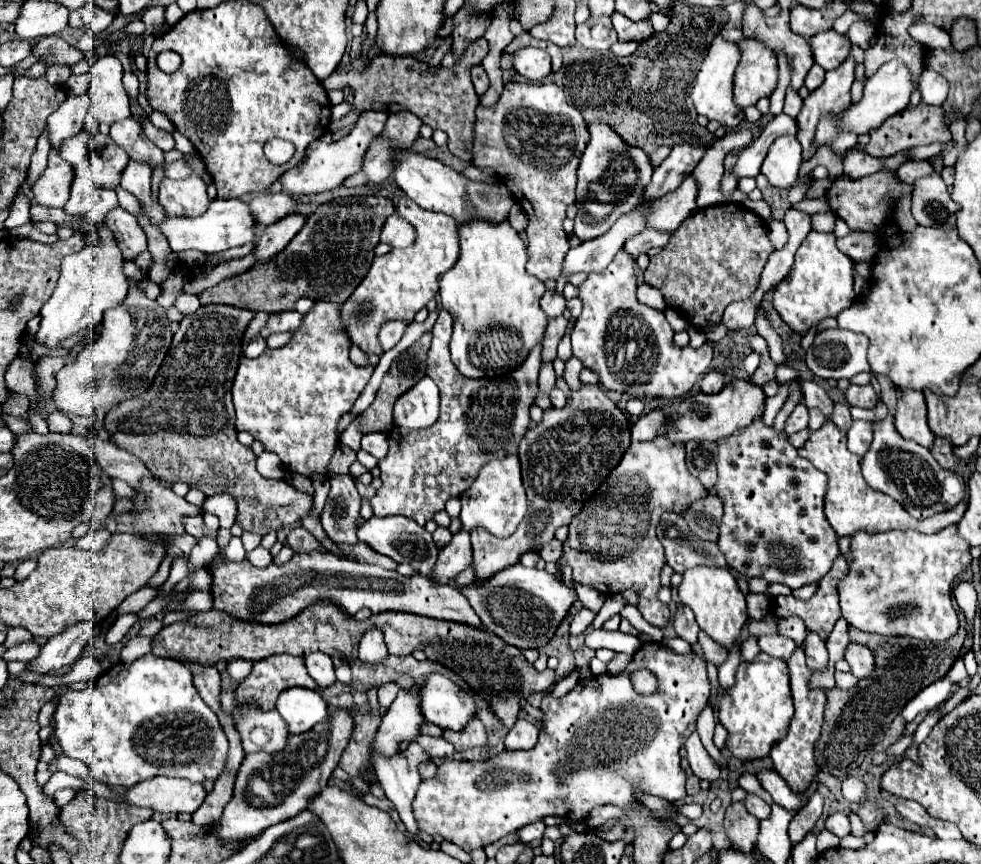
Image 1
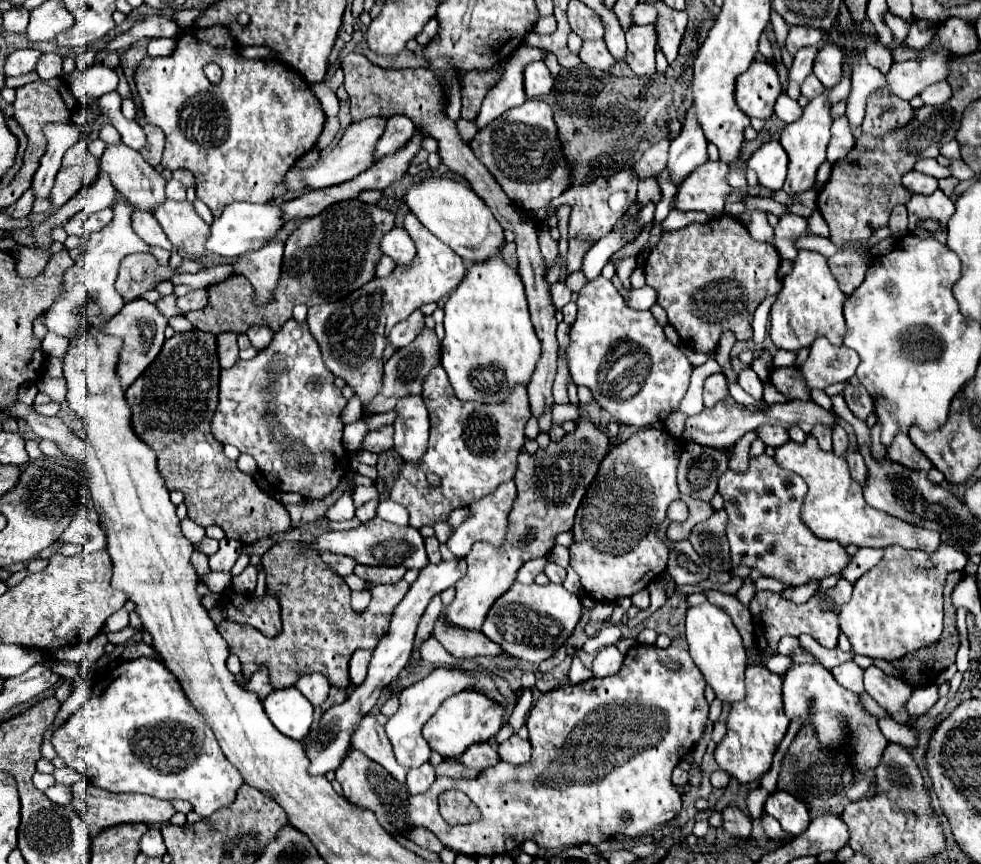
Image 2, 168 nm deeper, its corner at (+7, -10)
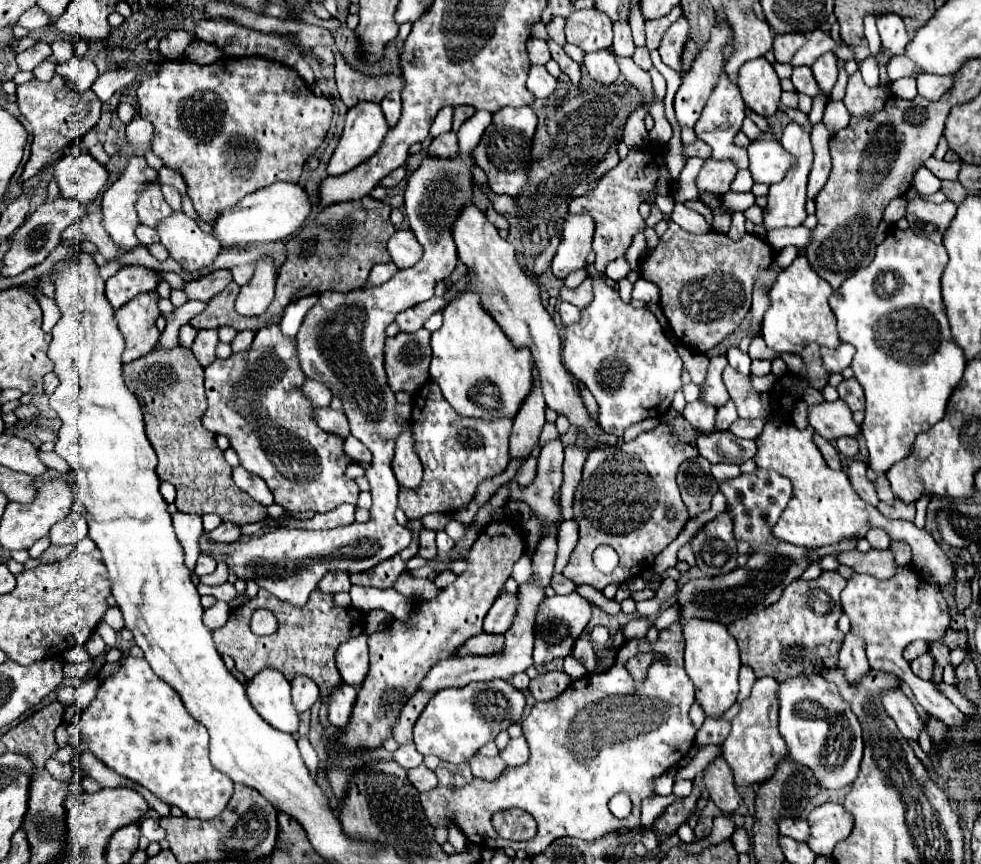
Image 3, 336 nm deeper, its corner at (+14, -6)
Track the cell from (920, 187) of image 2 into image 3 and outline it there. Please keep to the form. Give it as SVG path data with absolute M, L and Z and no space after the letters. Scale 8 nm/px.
M918 168L916 174L914 174L914 184L912 184L920 194L928 196L928 194L934 194L940 190L940 180L928 172L926 168Z

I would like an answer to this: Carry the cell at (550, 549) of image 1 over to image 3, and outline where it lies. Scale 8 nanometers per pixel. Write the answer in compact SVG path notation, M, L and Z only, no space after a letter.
M554 574L552 580L550 580L550 586L554 588L556 594L570 594L570 592L574 592L574 588L576 588L576 584L570 582L568 578L564 578L562 574Z

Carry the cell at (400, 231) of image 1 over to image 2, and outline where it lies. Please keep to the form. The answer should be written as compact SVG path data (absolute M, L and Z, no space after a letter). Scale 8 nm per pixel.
M393 228L381 240L383 254L391 256L397 266L407 266L415 258L415 244L405 228Z

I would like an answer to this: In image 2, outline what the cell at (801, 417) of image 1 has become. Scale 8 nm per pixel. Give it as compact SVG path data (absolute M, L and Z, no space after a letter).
M759 426L759 430L755 430L755 432L757 432L757 438L761 438L767 446L773 446L773 448L777 448L789 440L787 430L781 426Z

